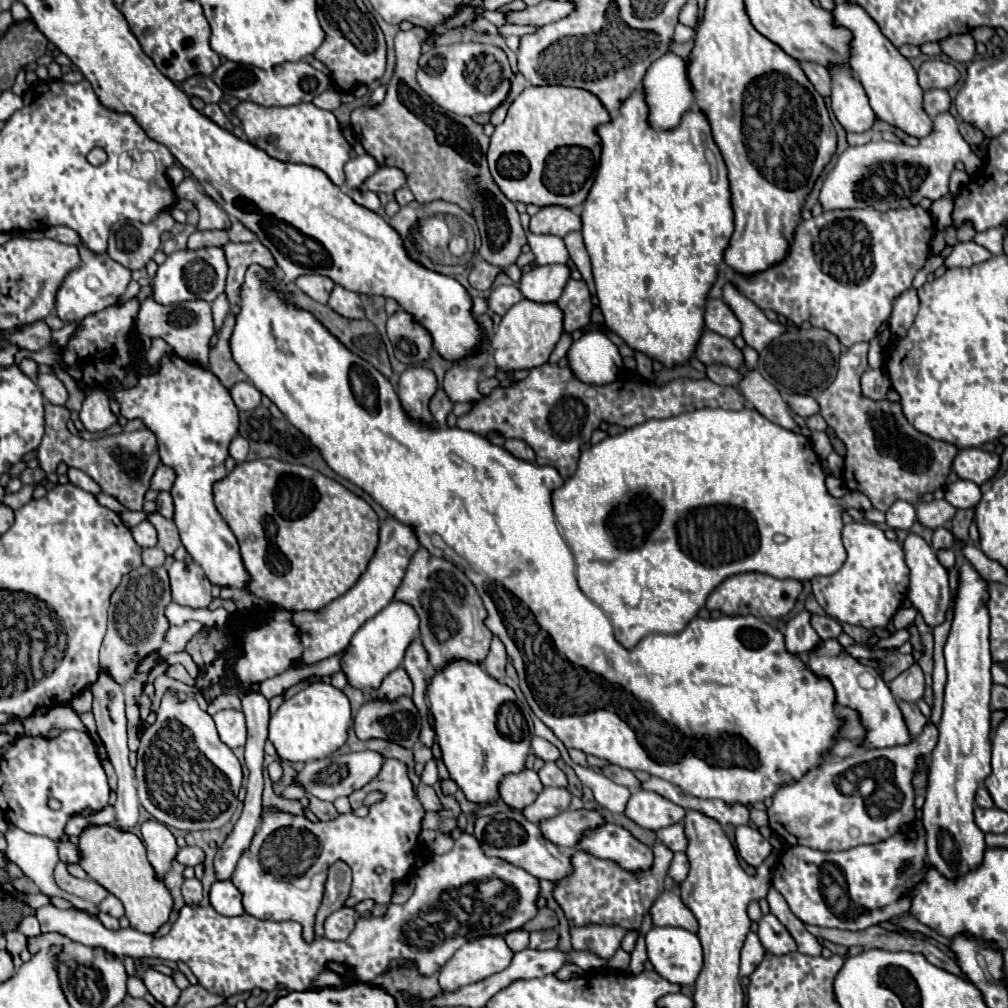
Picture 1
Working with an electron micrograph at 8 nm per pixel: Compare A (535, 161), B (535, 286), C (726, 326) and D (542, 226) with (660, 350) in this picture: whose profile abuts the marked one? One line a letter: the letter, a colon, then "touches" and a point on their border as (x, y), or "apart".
A: touches (599, 157)
B: apart
C: touches (702, 314)
D: touches (580, 220)

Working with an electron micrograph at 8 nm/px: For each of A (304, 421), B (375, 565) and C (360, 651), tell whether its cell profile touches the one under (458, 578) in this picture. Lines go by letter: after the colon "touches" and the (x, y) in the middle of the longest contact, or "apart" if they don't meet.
A: touches (468, 578)
B: touches (405, 571)
C: touches (415, 611)

